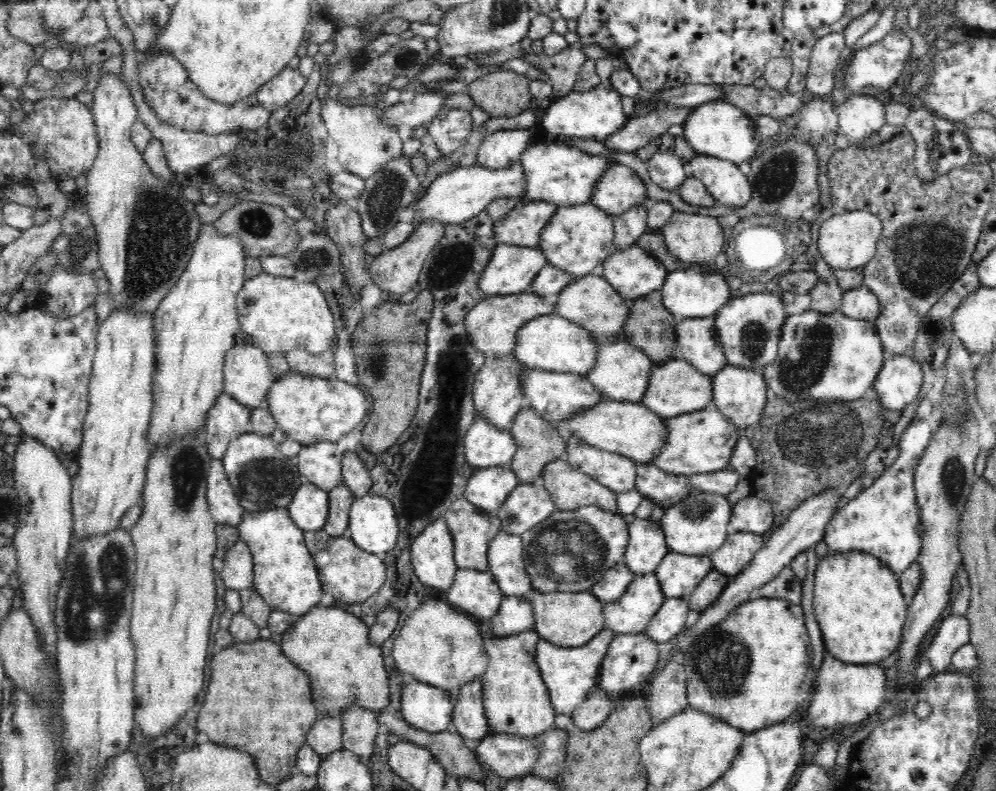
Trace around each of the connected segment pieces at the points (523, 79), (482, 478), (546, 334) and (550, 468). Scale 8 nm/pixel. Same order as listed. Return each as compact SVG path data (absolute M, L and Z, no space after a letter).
M498 68L497 71L488 72L468 84L468 94L471 103L486 111L491 117L513 117L529 109L530 100L533 98L529 91L530 81L525 75Z
M508 465L478 468L468 479L463 497L488 515L494 515L519 483Z
M552 313L532 318L519 328L512 354L526 368L585 376L596 366L597 350L598 344L589 330Z
M565 457L548 462L539 482L544 485L558 510L576 510L593 505L619 514L617 494L575 469Z

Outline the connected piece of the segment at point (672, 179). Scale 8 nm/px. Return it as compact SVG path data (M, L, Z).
M657 152L646 162L652 182L664 190L682 186L686 180L684 162L670 152Z

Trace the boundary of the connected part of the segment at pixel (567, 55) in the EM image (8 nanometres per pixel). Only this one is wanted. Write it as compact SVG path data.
M568 47L558 54L548 55L544 52L540 54L525 54L522 58L528 62L535 70L542 70L552 81L552 99L560 99L570 91L574 91L574 84L578 78L580 67L588 59L581 48Z

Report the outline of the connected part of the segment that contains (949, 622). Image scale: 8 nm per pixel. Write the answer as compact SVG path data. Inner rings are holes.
M965 615L946 616L921 660L929 662L936 674L944 672L948 670L956 650L969 643L969 640L969 624Z

